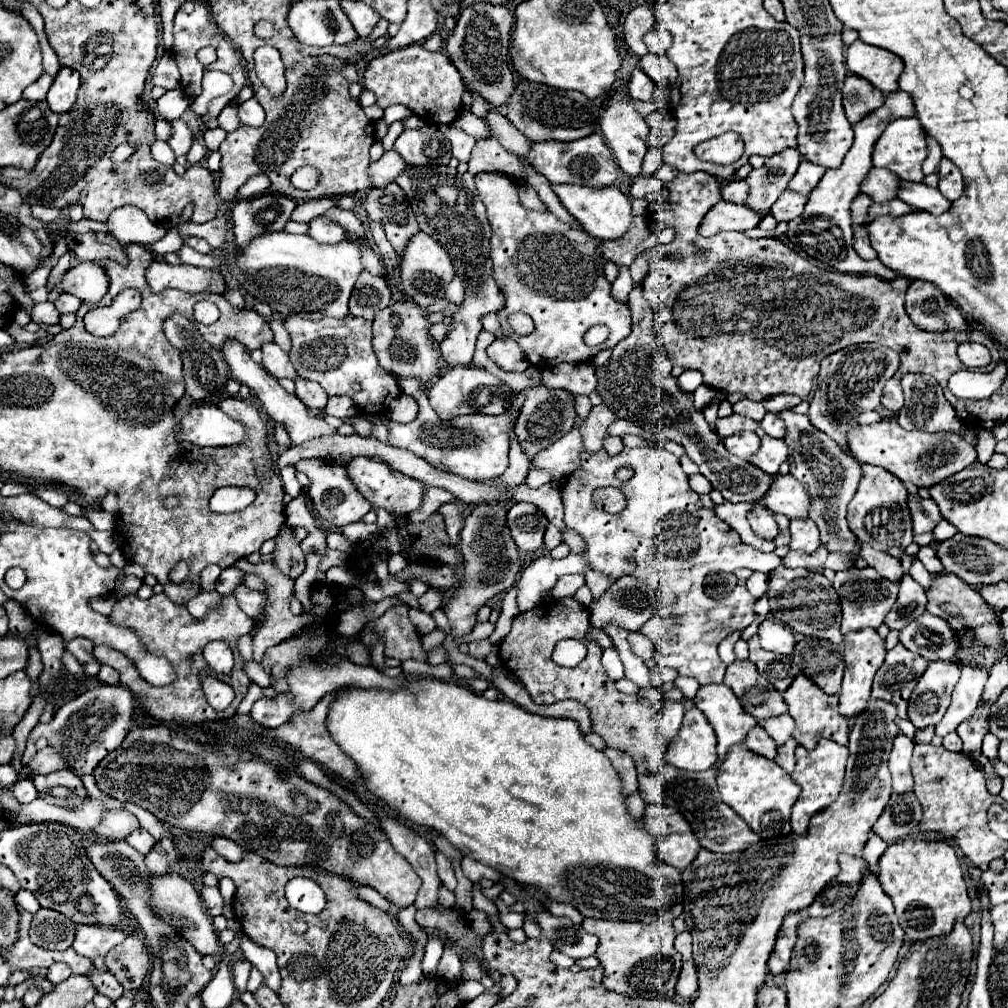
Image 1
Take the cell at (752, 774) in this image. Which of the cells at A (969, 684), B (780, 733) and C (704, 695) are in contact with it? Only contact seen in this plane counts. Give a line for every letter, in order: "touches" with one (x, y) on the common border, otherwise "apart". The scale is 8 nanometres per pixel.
A: apart
B: apart
C: touches (728, 749)

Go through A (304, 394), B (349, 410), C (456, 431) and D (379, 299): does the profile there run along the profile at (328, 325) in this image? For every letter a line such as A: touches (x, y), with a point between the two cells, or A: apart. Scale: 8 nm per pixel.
A: touches (315, 382)
B: touches (348, 396)
C: touches (399, 386)
D: touches (361, 317)

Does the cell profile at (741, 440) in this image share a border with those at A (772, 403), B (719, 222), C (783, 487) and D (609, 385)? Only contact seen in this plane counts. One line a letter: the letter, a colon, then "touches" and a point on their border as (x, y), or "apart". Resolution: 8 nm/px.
A: apart
B: apart
C: apart
D: touches (731, 452)

